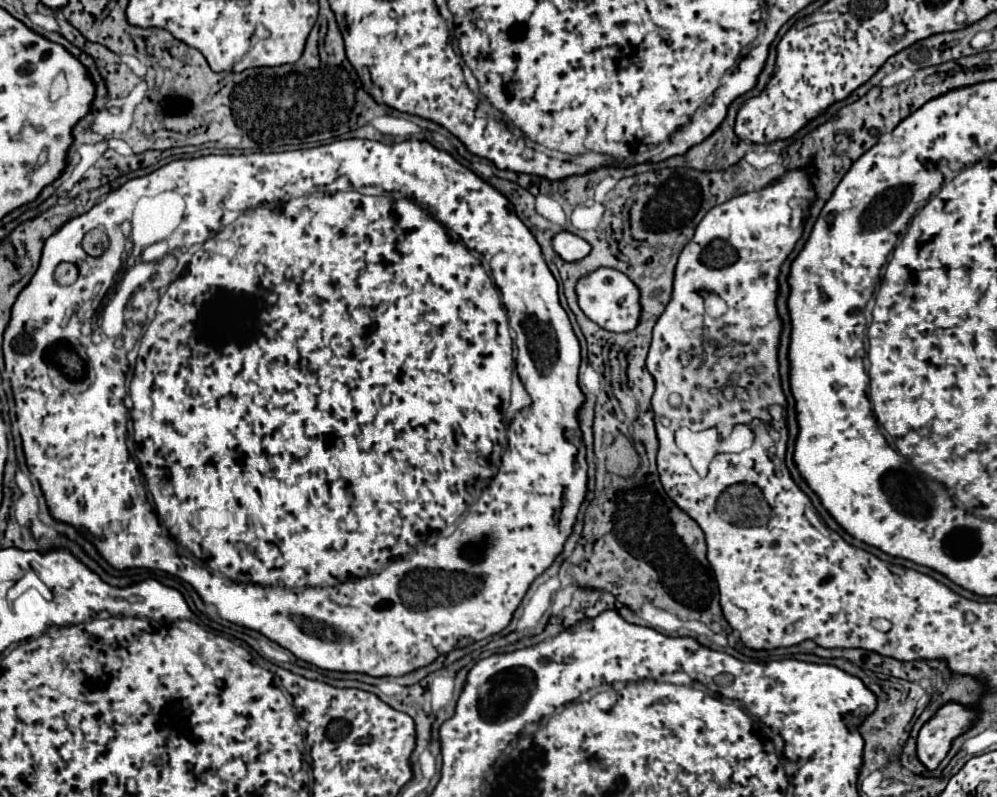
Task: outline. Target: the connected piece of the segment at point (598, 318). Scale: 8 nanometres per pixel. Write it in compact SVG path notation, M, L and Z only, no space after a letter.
M609 267L595 269L577 281L575 291L577 291L577 301L581 311L599 327L607 331L617 331L617 333L635 329L639 321L639 313L641 313L639 293L633 281L629 281L629 277L625 277L621 271L609 269Z

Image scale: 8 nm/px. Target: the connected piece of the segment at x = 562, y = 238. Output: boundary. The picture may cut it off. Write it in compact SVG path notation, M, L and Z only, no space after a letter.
M559 231L553 237L553 249L561 259L577 261L577 259L583 259L585 255L589 255L591 245L571 231Z

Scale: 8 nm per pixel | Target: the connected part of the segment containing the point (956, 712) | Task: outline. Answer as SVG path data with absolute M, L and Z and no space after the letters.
M957 703L941 707L935 713L935 717L929 719L929 723L925 723L923 729L919 731L917 755L921 763L927 769L935 769L947 755L951 741L963 731L967 731L967 727L975 721L975 717L977 717L975 711Z

